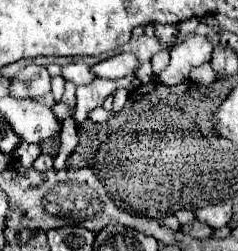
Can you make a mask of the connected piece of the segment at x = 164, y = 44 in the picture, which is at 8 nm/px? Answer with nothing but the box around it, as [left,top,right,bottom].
[154,25,178,49]

